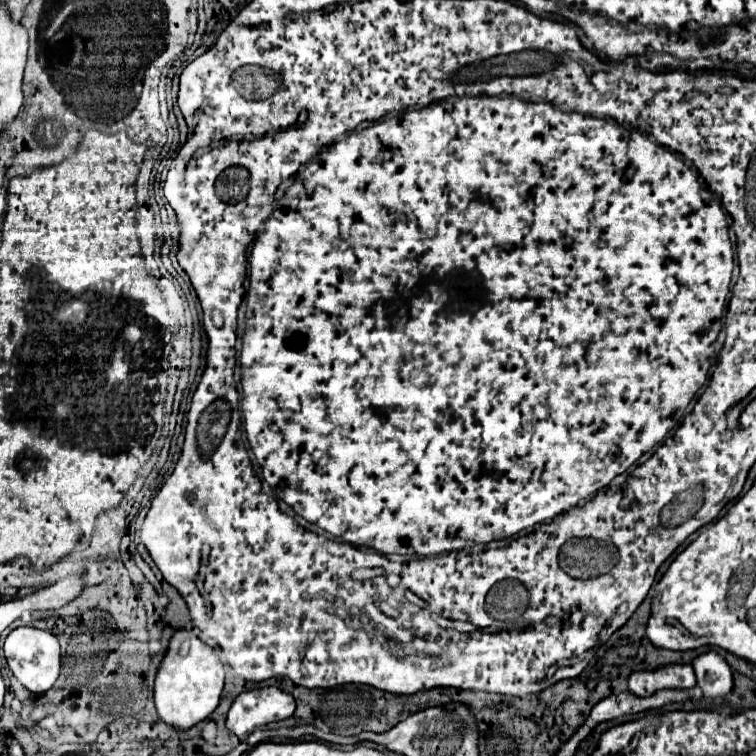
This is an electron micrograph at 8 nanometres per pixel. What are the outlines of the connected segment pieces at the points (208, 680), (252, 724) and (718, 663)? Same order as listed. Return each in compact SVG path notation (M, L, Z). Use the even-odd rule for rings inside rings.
M177 631L169 643L169 651L155 679L155 705L159 719L181 731L187 731L193 725L209 719L219 705L223 683L225 669L217 653L211 647L207 647L201 639L197 639L191 631ZM185 641L189 643L189 651L181 653Z
M277 687L245 691L233 701L229 709L227 729L243 741L253 731L273 721L283 721L293 713L295 699Z
M709 651L697 657L693 663L693 669L697 675L697 685L701 687L705 699L725 701L729 697L733 689L733 671L719 653Z

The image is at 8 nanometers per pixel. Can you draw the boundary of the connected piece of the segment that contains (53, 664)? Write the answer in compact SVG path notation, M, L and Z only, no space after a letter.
M17 627L5 639L5 657L7 657L7 665L11 673L31 693L49 691L59 677L59 667L61 667L59 641L49 631L39 631L33 627Z

